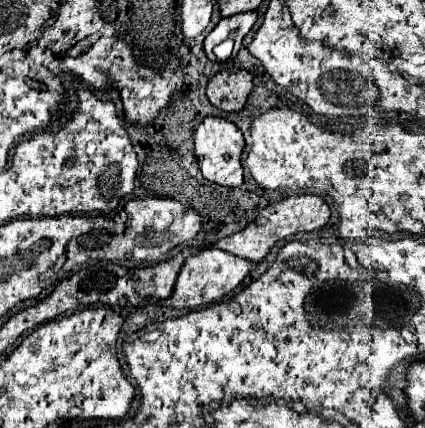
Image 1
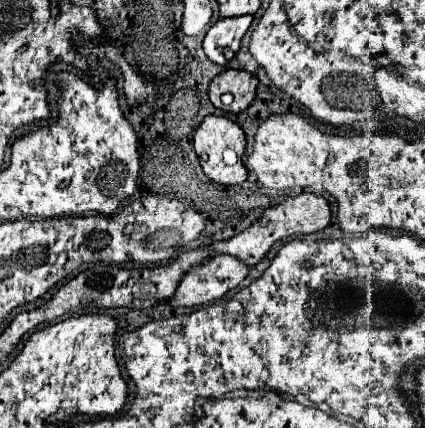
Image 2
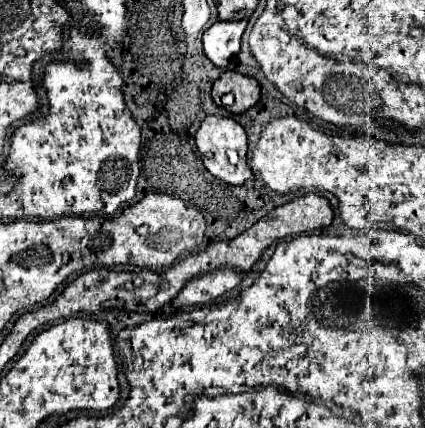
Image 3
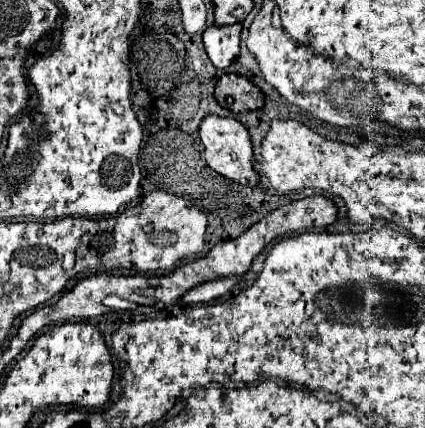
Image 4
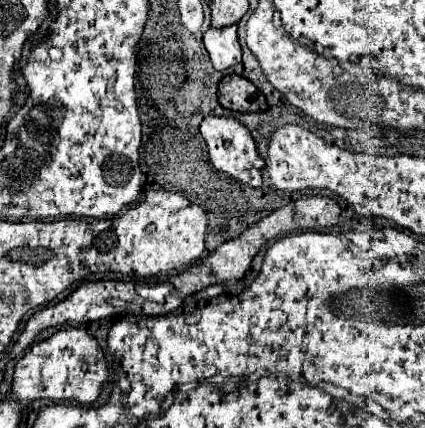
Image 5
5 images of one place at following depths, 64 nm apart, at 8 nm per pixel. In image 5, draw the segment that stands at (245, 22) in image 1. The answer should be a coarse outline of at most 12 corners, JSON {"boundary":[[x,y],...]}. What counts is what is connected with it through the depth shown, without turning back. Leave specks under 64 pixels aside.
{"boundary":[[236,26],[208,28],[204,46],[214,70],[242,62]]}

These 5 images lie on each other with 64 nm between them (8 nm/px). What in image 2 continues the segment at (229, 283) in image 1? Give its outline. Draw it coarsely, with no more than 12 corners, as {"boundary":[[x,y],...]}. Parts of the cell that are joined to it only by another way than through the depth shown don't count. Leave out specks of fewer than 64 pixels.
{"boundary":[[232,256],[184,274],[170,306],[220,300],[248,274]]}

